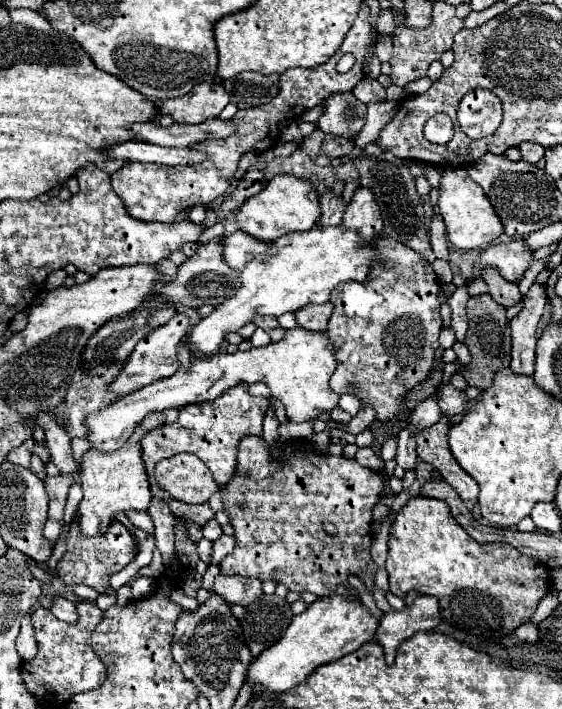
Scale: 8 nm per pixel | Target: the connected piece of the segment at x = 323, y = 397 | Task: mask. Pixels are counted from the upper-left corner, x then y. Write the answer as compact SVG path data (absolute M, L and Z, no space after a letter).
M294 327L286 331L286 335L270 343L266 347L252 347L250 351L242 353L216 353L208 359L192 359L192 369L178 369L172 377L158 379L144 389L138 389L126 397L120 397L112 405L94 411L86 417L88 427L88 441L92 449L102 453L112 453L120 449L126 439L132 435L136 425L150 413L160 413L164 409L182 409L192 403L204 403L216 399L226 389L234 387L236 383L256 383L262 381L270 387L272 397L280 399L286 407L288 419L292 421L308 421L316 419L322 411L332 411L338 405L338 395L330 389L328 379L336 369L336 359L332 351L332 343L328 333L312 333L302 327Z

